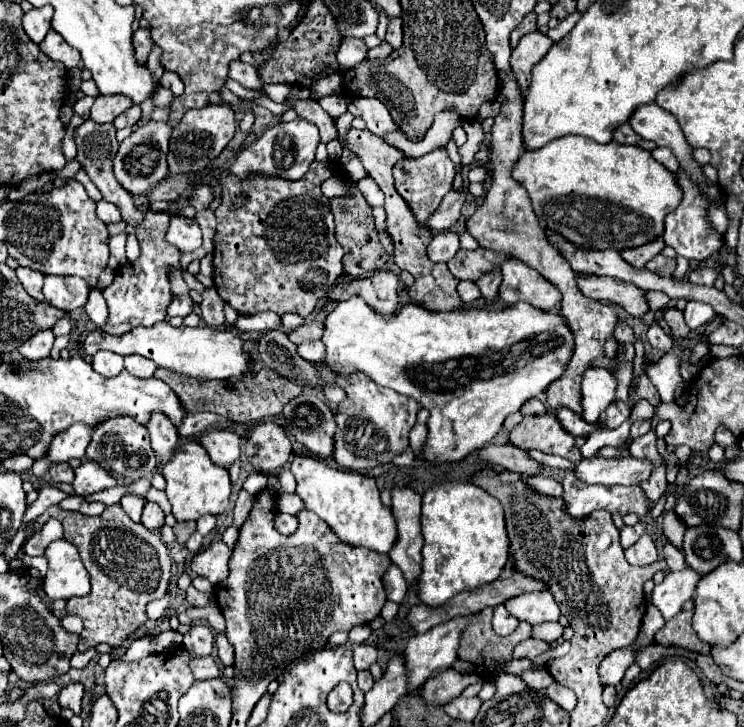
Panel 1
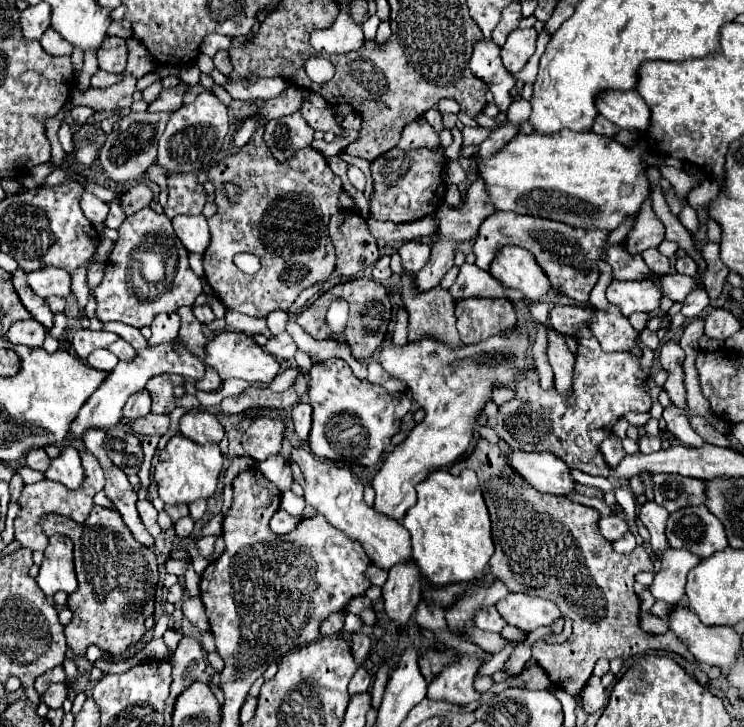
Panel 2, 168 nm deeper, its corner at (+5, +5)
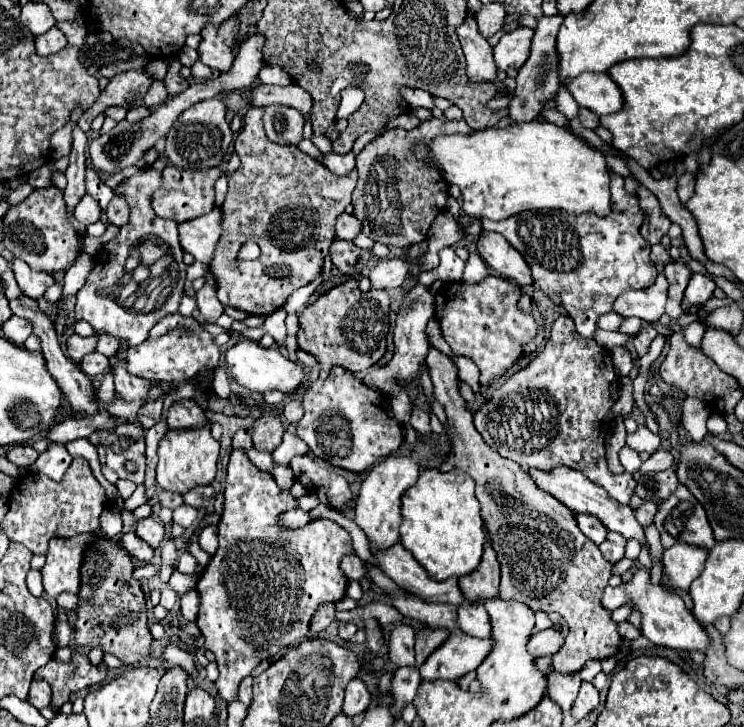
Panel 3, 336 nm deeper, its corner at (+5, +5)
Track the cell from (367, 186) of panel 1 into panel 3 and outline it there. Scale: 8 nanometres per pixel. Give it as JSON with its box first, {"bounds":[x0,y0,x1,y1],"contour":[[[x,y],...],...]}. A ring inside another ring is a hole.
{"bounds":[322,153,356,175],"contour":[[[332,153],[332,155],[326,155],[322,163],[336,175],[348,175],[350,171],[356,169],[356,159],[354,159],[352,153],[348,153],[348,155]]]}

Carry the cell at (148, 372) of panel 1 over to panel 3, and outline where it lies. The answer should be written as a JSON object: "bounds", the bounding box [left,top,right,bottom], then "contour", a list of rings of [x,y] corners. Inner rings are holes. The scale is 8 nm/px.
{"bounds":[96,335,116,357],"contour":[[[100,335],[100,337],[98,337],[96,351],[100,351],[100,353],[106,355],[106,357],[114,355],[114,351],[116,351],[116,339],[110,337],[110,335]]]}

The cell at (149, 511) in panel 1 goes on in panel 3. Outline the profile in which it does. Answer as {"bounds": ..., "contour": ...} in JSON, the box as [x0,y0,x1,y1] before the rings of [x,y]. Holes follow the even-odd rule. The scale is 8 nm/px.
{"bounds":[136,517,164,549],"contour":[[[146,517],[146,519],[140,519],[140,521],[138,521],[136,535],[138,535],[140,539],[144,539],[150,547],[158,549],[160,543],[162,543],[162,539],[164,539],[164,527],[162,527],[158,521],[154,521],[152,517]]]}

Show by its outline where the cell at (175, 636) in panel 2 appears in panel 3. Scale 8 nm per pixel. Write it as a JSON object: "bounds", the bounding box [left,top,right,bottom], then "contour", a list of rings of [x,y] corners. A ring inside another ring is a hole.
{"bounds":[160,643,197,674],"contour":[[[168,643],[168,645],[164,647],[160,659],[162,659],[164,669],[170,669],[170,667],[174,667],[174,665],[182,665],[182,667],[186,667],[186,672],[189,672],[188,674],[197,674],[194,655],[192,655],[188,649],[184,649],[182,645],[178,645],[178,643]]]}

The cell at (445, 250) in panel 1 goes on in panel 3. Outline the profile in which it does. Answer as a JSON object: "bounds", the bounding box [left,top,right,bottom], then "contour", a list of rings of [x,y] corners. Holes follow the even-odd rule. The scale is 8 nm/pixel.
{"bounds":[370,259,410,289],"contour":[[[384,259],[370,271],[372,289],[396,289],[404,283],[406,275],[410,271],[410,259]]]}

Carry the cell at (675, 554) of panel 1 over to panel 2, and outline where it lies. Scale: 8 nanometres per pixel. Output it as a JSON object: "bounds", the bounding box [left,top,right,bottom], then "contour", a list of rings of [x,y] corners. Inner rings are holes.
{"bounds":[638,503,668,553],"contour":[[[644,503],[640,507],[638,517],[646,525],[646,529],[650,531],[650,545],[652,545],[652,549],[658,551],[658,553],[664,553],[668,549],[666,535],[664,535],[666,519],[668,519],[666,509],[660,507],[660,505],[656,505],[656,503]]]}

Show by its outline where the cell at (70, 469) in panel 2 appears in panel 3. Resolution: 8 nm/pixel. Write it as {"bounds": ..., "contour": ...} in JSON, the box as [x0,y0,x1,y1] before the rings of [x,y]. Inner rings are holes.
{"bounds":[32,443,72,481],"contour":[[[54,443],[54,445],[48,447],[46,453],[42,453],[36,459],[32,469],[42,473],[42,475],[48,475],[54,481],[62,481],[62,477],[64,477],[66,469],[70,467],[70,463],[72,463],[72,455],[66,451],[66,447],[60,445],[60,443]]]}

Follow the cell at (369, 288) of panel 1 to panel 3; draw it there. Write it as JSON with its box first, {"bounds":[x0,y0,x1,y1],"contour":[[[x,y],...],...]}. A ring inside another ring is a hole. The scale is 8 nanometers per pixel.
{"bounds":[298,279,390,379],"contour":[[[350,279],[328,293],[320,295],[318,301],[308,305],[300,315],[298,347],[314,355],[320,363],[320,377],[326,379],[332,367],[340,365],[352,373],[364,371],[382,359],[386,353],[388,335],[388,309],[390,297],[386,291],[360,291],[358,279]]]}

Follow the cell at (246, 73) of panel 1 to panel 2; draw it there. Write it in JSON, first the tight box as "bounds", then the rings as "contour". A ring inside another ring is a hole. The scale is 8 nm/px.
{"bounds":[212,51,232,75],"contour":[[[218,51],[214,57],[212,57],[212,61],[214,61],[214,65],[216,65],[216,69],[222,73],[222,75],[230,75],[230,71],[232,71],[232,63],[230,63],[230,57],[228,57],[228,51]]]}

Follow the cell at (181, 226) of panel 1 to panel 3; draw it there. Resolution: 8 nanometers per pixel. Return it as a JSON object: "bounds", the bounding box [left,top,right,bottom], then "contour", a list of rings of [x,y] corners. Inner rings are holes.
{"bounds":[178,209,222,265],"contour":[[[212,209],[208,215],[178,225],[182,249],[192,253],[194,259],[202,261],[204,265],[210,263],[214,245],[220,239],[220,219],[222,219],[220,209]]]}

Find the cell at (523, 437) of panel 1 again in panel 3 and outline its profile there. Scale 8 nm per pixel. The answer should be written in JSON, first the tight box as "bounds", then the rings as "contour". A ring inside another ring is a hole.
{"bounds":[474,315,636,505],"contour":[[[568,315],[558,317],[552,323],[548,343],[542,353],[538,353],[530,363],[518,371],[514,371],[502,387],[498,387],[490,401],[474,413],[474,427],[484,437],[484,441],[496,449],[502,457],[516,461],[522,467],[542,467],[552,469],[556,465],[574,467],[584,473],[592,483],[610,491],[610,495],[628,505],[634,491],[636,481],[630,473],[612,475],[606,465],[606,435],[608,423],[612,417],[612,407],[618,401],[618,377],[614,373],[614,365],[610,353],[600,347],[596,341],[582,339],[574,331],[574,321]]]}

